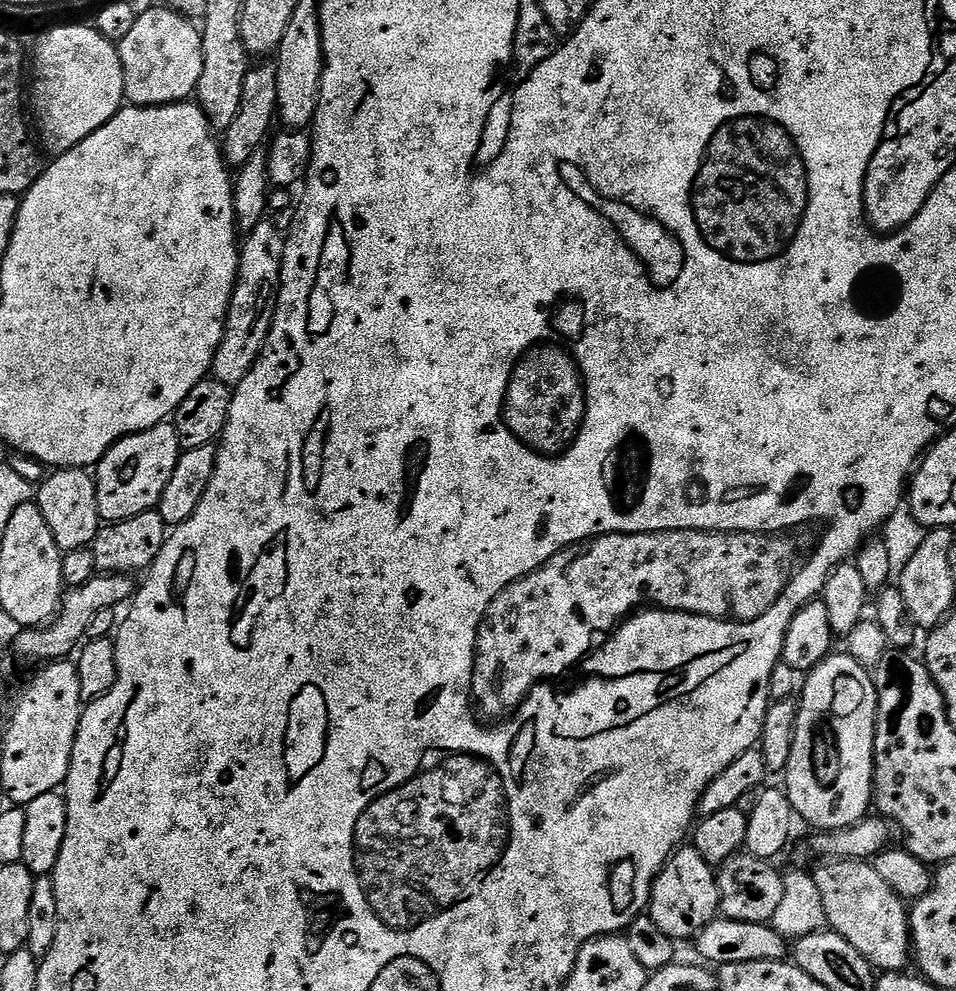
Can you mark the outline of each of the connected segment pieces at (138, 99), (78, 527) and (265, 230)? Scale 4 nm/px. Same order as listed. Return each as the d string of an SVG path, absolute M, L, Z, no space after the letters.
M157 6L149 12L141 11L134 22L134 30L118 42L124 71L124 94L127 103L141 108L157 108L163 104L183 104L193 99L198 78L202 78L202 38L200 28L189 17L180 16L170 8Z
M62 468L53 471L39 485L38 503L42 518L46 518L46 526L50 526L50 534L54 534L54 542L58 542L63 553L88 548L101 530L96 482L83 468Z
M268 218L243 237L240 265L232 291L232 301L228 307L228 317L224 319L222 342L212 363L211 375L218 382L229 386L240 384L242 378L250 374L254 362L260 356L276 313L276 294L280 286L285 239L285 233L280 233L279 226L271 224L271 219Z

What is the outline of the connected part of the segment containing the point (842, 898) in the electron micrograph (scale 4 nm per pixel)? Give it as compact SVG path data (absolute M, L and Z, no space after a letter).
M830 860L817 864L820 865L811 875L818 890L822 890L822 906L826 906L827 927L837 932L846 942L850 942L850 946L854 946L854 950L858 950L862 958L871 962L873 969L884 974L904 972L913 955L910 912L905 901L901 900L898 894L894 894L890 886L886 886L886 881L878 875L878 870L874 870L867 860Z

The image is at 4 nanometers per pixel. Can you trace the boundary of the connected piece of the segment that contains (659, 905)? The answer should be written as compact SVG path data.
M694 846L677 848L652 883L652 896L648 899L646 912L654 922L658 922L662 934L666 934L671 940L691 941L710 921L717 919L720 912L717 869L708 864Z

